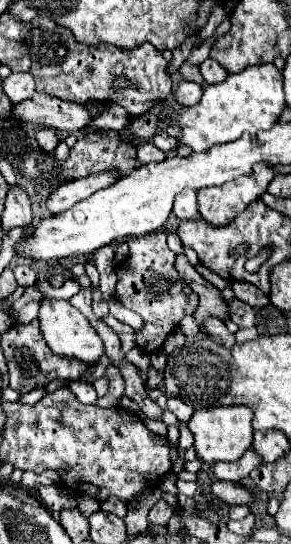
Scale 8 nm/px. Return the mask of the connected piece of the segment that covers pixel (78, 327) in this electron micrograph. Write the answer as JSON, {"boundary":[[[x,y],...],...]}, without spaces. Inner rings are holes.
{"boundary":[[[45,298],[41,302],[39,322],[41,322],[41,332],[45,336],[45,342],[47,342],[47,346],[51,348],[53,354],[67,356],[67,358],[77,358],[77,360],[85,362],[87,366],[95,366],[97,360],[105,354],[105,346],[103,346],[103,340],[97,334],[97,330],[67,300],[47,300]]]}

